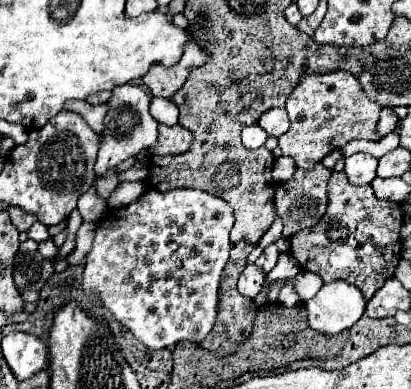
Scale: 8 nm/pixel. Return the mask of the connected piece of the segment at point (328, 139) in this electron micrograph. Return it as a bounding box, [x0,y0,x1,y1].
[280,69,382,169]

